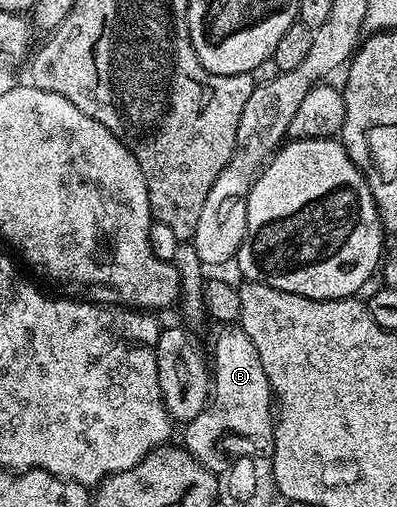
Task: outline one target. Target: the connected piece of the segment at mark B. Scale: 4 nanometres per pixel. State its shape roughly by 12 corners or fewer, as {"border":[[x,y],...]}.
{"border":[[241,325],[211,350],[208,409],[183,447],[210,469],[227,432],[275,446],[273,394]]}

